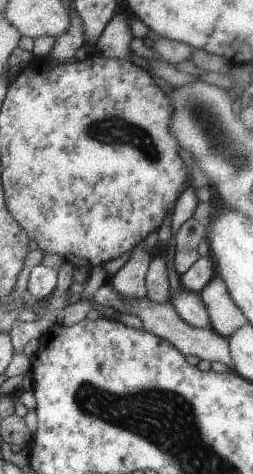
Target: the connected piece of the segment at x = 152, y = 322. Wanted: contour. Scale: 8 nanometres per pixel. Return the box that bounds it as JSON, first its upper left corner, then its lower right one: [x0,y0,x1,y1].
[93,282,234,370]

